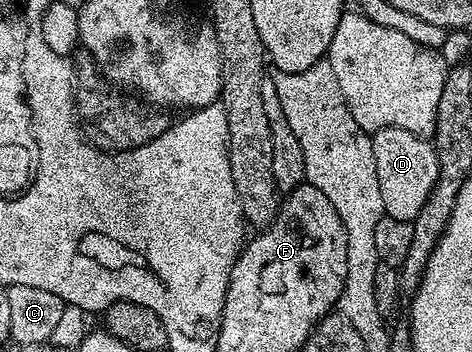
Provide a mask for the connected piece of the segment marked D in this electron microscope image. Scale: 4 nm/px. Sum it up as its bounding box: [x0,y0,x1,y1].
[371,127,439,221]

